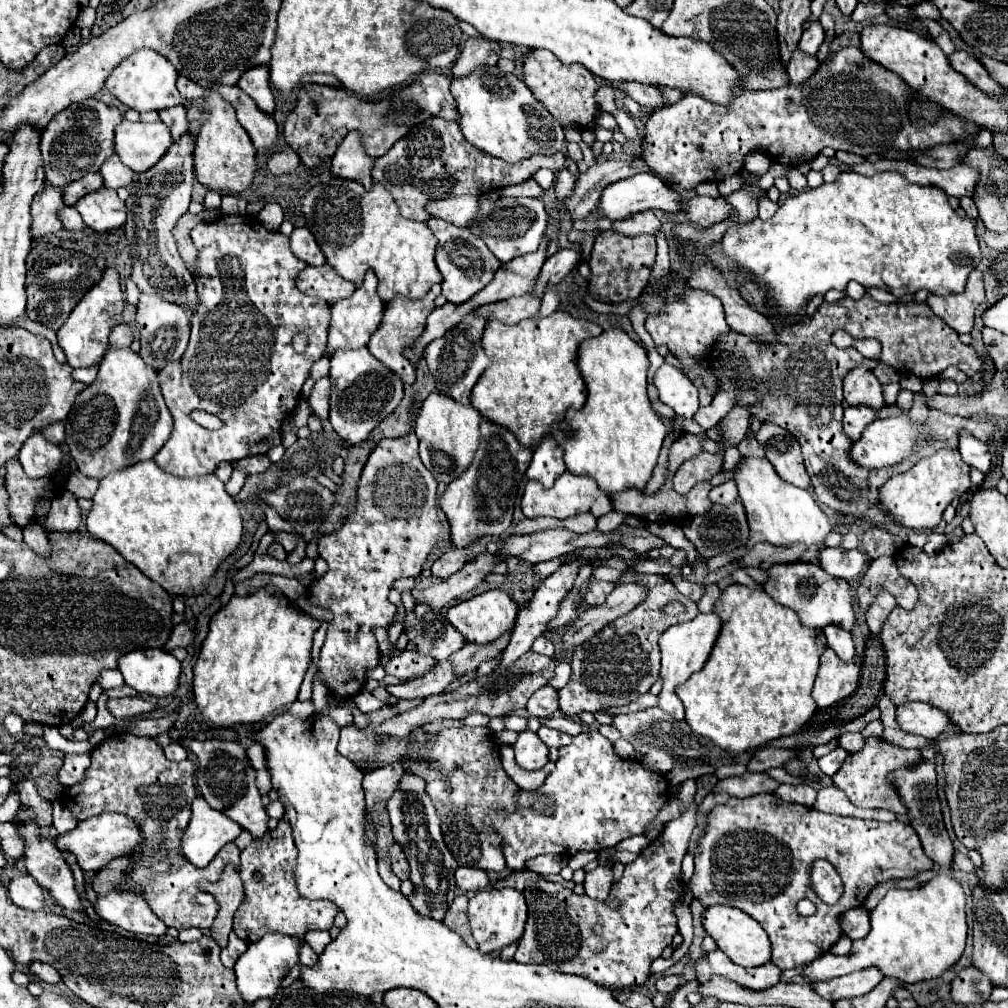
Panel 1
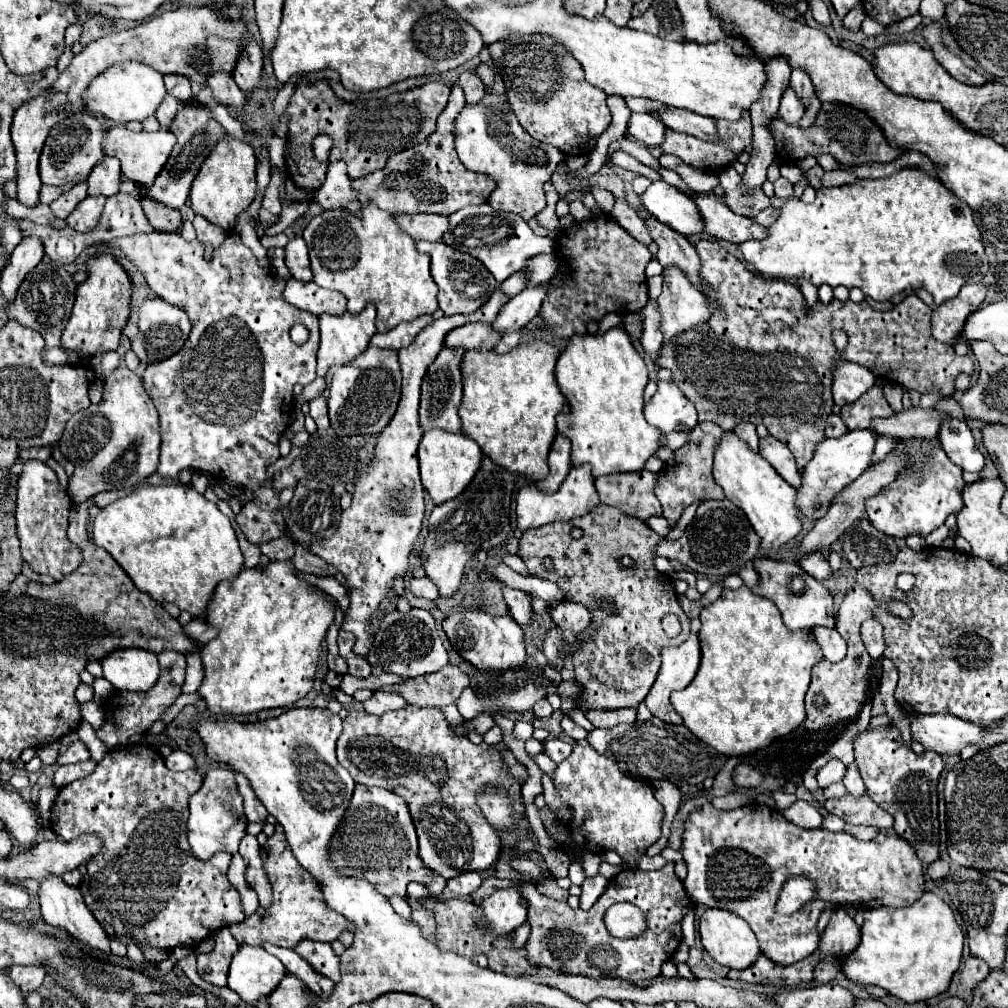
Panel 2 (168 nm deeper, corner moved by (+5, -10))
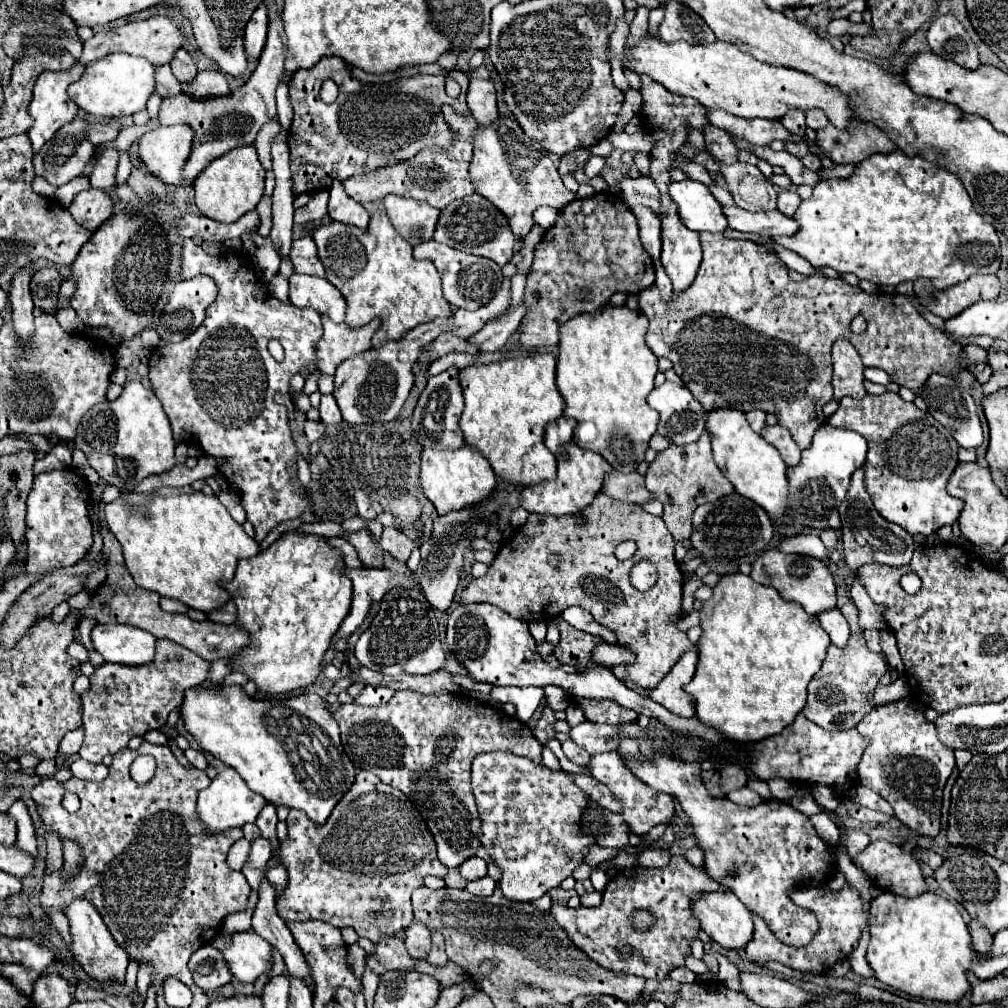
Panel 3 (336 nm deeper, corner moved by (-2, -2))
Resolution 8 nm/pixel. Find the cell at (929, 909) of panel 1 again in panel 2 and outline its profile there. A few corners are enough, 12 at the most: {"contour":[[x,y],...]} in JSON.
{"contour":[[926,891],[866,911],[846,979],[906,1003],[944,993],[964,935]]}

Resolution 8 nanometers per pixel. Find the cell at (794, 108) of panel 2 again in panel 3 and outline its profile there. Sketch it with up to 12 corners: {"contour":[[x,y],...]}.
{"contour":[[791,109],[783,119],[783,127],[805,137],[805,113]]}

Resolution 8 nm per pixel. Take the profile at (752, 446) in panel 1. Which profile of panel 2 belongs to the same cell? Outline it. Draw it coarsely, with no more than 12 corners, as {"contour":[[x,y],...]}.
{"contour":[[752,423],[734,427],[742,441],[758,453],[758,435]]}

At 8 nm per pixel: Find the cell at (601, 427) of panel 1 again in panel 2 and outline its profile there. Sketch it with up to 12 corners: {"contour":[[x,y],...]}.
{"contour":[[622,327],[574,335],[556,363],[558,433],[594,479],[662,447],[644,359]]}

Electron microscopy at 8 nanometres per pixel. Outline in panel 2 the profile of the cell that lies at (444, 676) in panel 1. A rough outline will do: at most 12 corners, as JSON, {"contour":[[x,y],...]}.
{"contour":[[376,691],[364,709],[372,715],[402,709],[398,693]]}

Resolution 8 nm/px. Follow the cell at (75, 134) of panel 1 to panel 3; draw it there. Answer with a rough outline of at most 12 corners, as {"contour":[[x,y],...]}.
{"contour":[[85,119],[35,153],[35,175],[55,187],[79,177],[95,145]]}

